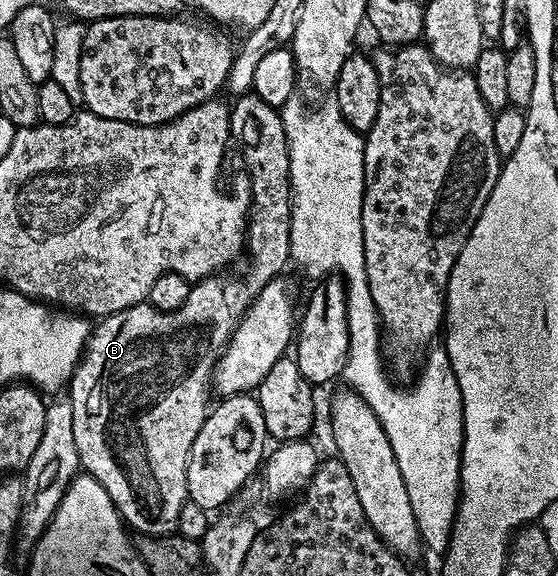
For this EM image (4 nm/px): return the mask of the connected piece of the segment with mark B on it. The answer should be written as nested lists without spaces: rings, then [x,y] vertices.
[[[256,94],[239,95],[233,102],[230,107],[230,133],[233,142],[238,142],[242,150],[242,163],[250,174],[244,248],[246,263],[239,262],[233,269],[197,280],[191,286],[188,301],[184,301],[184,305],[175,311],[161,311],[144,302],[127,311],[105,316],[99,322],[102,324],[91,330],[78,368],[68,384],[81,470],[104,485],[127,528],[131,532],[138,531],[139,536],[165,537],[177,532],[180,509],[188,501],[188,457],[192,441],[196,441],[196,433],[200,433],[211,406],[214,367],[260,289],[264,289],[268,281],[279,278],[286,263],[291,262],[290,226],[294,200],[290,198],[290,146],[286,140],[284,121],[279,108],[268,105],[268,101],[260,101]]]

